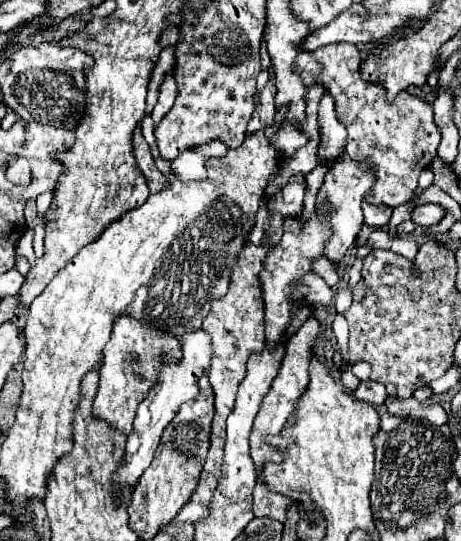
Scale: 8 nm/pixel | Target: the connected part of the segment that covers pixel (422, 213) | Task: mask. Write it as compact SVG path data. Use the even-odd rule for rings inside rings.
M427 203L427 205L419 205L413 209L413 223L417 225L437 225L441 219L445 217L445 209L441 205L433 205L433 203Z

